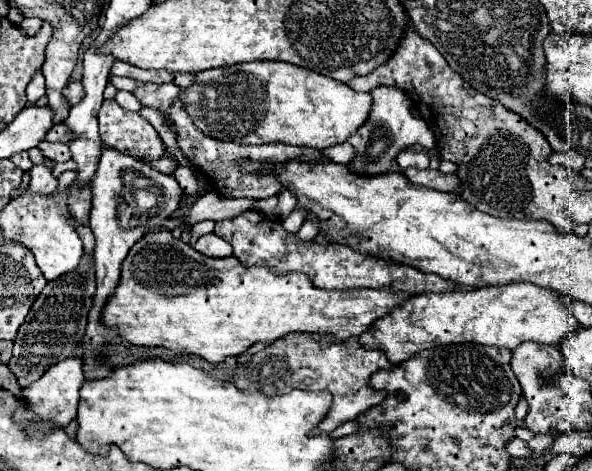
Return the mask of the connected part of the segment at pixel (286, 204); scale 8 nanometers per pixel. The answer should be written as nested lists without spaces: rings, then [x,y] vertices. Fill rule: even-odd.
[[[284,190],[278,198],[280,198],[280,204],[278,204],[278,214],[276,214],[276,216],[278,216],[280,220],[284,220],[284,218],[296,208],[298,198],[294,196],[294,192],[288,192],[288,190]]]

